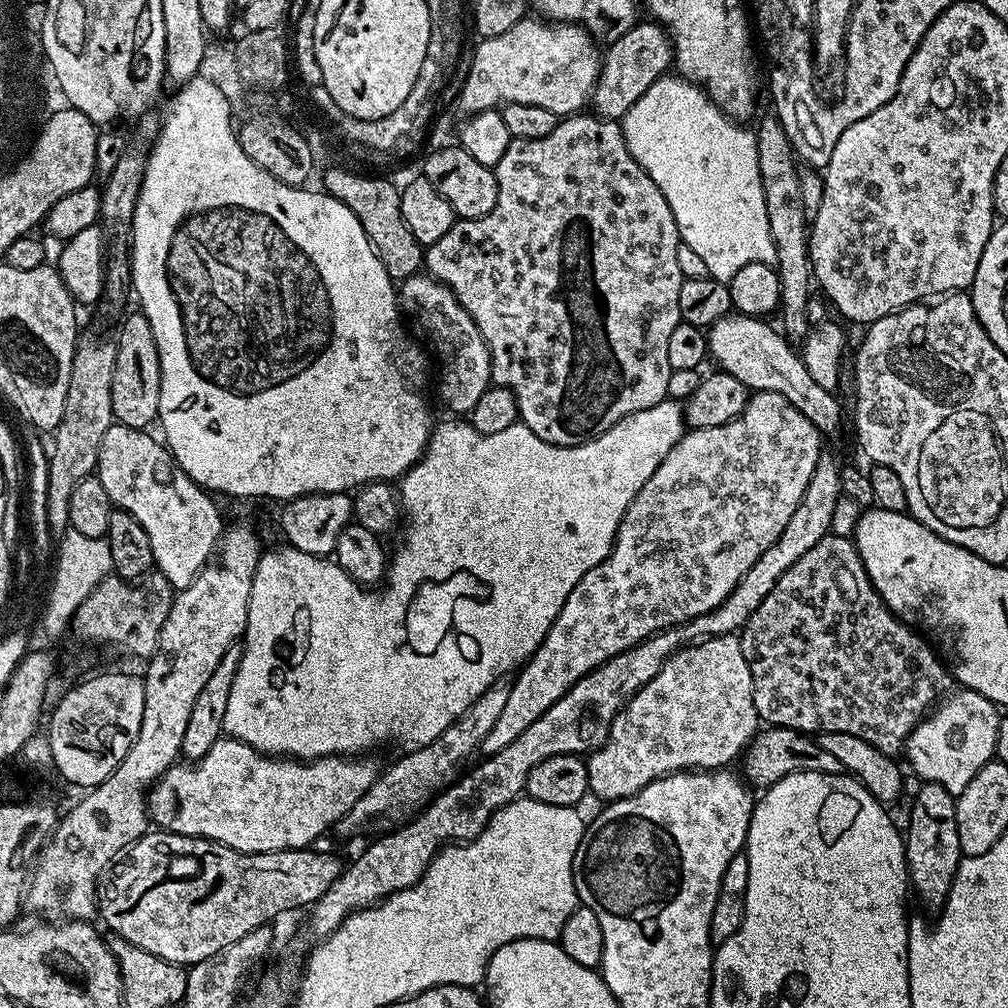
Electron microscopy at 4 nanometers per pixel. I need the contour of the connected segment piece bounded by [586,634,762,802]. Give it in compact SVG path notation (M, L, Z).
M739 635L713 636L710 640L701 640L695 644L689 644L688 647L680 648L676 651L662 666L662 670L658 670L658 674L654 674L654 678L650 682L646 682L646 686L642 686L642 690L638 690L638 694L634 694L629 698L628 703L625 704L622 711L614 718L606 742L587 757L588 787L591 795L593 797L596 795L597 798L600 799L600 802L625 800L628 796L633 796L638 790L650 786L650 782L661 780L664 776L672 776L676 772L687 772L696 769L723 769L725 766L728 766L728 763L730 763L735 756L737 759L737 757L743 753L744 749L752 743L752 738L756 735L761 724L760 715L756 713L756 707L754 706L754 690L752 689L750 666L742 654Z

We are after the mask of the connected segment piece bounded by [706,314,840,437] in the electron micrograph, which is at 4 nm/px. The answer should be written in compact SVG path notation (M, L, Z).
M729 314L723 316L718 322L714 322L712 327L707 329L708 354L714 361L715 367L726 374L734 374L742 386L746 386L752 392L773 392L782 394L795 408L802 410L810 422L825 437L832 436L840 428L840 404L836 401L834 393L830 392L829 385L819 385L814 374L806 366L803 355L798 354L797 349L788 343L787 339L777 329L772 329L768 325L767 319L759 316L745 316L743 314Z

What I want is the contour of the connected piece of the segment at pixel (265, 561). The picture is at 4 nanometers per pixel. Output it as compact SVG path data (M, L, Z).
M669 398L658 402L658 406L650 406L650 410L638 410L638 414L630 414L626 418L622 418L622 422L618 422L610 430L606 430L606 434L602 434L598 438L594 438L585 444L579 444L573 448L559 448L557 444L547 444L542 442L542 438L538 438L528 429L527 426L519 422L512 424L506 430L498 430L498 434L482 434L478 430L474 430L474 426L470 422L462 421L460 418L448 418L445 424L437 423L432 429L432 436L428 440L428 446L424 450L418 463L412 467L409 472L405 472L398 484L398 495L400 498L400 506L402 516L406 523L404 528L404 541L400 544L400 549L390 556L390 563L386 573L386 585L388 588L381 587L379 590L369 590L365 585L359 584L354 578L350 578L350 574L346 574L346 570L342 570L342 566L336 563L335 559L315 556L314 554L306 554L302 550L291 546L283 546L284 548L276 548L273 552L265 551L258 562L258 570L254 574L254 586L250 590L250 610L248 611L248 625L242 637L242 662L238 666L238 674L234 674L234 686L230 686L230 702L226 705L226 718L224 719L224 731L233 740L241 740L246 742L254 750L263 752L269 756L277 758L295 758L301 762L309 760L319 760L322 756L348 756L349 754L360 754L363 748L376 748L379 744L397 744L398 747L404 748L405 753L418 750L422 746L426 746L430 742L434 742L434 738L438 738L442 734L442 730L446 730L455 720L466 711L474 702L478 702L478 698L482 698L482 694L486 694L486 690L490 690L490 686L495 680L503 680L509 674L515 673L517 669L523 665L525 660L529 660L536 651L541 642L546 638L546 634L550 630L550 626L554 622L554 618L558 618L558 614L562 610L562 606L566 606L566 598L570 594L570 590L574 590L574 586L578 586L578 582L582 578L582 574L586 570L594 570L594 566L598 566L598 562L602 562L608 557L608 551L612 549L612 543L616 541L616 531L622 522L622 518L626 514L626 510L630 506L632 499L638 494L638 490L642 490L642 486L646 482L646 478L650 478L650 474L654 474L654 470L658 470L658 466L662 462L662 458L666 458L666 454L670 454L670 450L674 450L674 446L684 437L686 425L684 422L684 409L677 401Z

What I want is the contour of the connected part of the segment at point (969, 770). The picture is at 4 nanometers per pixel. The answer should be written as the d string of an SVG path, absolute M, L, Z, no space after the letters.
M956 690L941 699L908 736L906 753L913 770L921 776L919 779L946 786L946 790L953 794L966 790L970 778L974 778L974 774L995 757L994 742L998 738L1000 718L997 705L977 692Z

